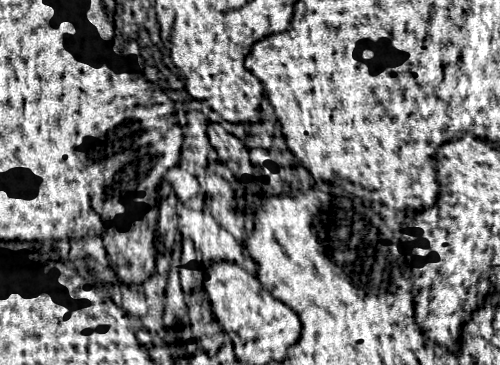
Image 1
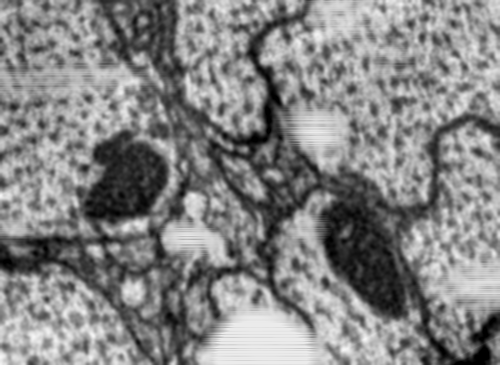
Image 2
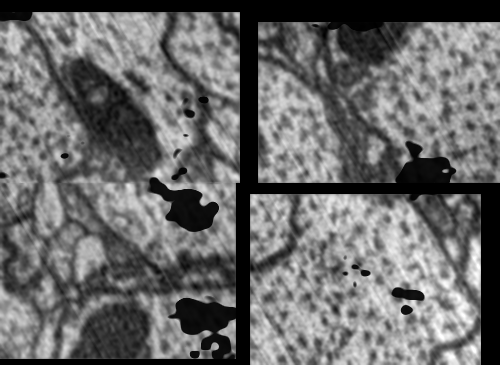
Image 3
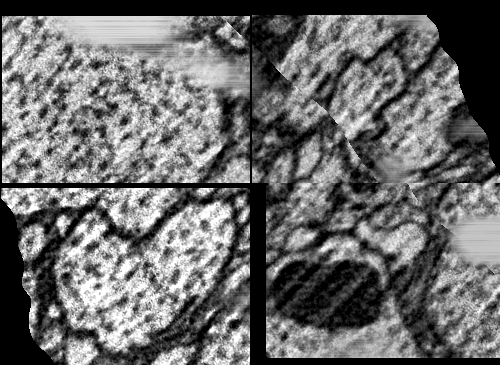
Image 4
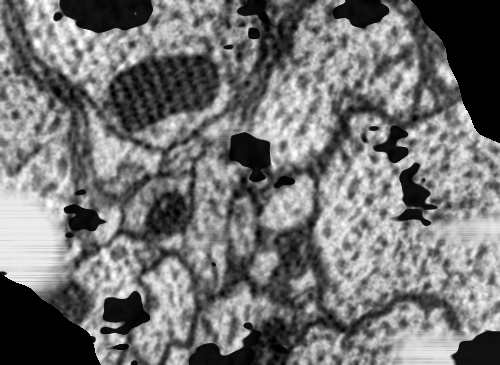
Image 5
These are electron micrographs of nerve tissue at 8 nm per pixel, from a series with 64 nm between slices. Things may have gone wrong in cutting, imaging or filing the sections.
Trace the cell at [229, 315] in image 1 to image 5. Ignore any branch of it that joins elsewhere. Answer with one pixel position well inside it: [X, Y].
[170, 315]

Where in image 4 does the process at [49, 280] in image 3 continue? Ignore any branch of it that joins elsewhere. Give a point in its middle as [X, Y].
[344, 219]

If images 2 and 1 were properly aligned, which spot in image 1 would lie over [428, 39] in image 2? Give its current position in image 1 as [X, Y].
[433, 47]

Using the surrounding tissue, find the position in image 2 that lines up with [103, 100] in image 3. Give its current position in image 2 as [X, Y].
[378, 283]

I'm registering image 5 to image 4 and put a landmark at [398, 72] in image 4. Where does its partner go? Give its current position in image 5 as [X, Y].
[141, 341]

